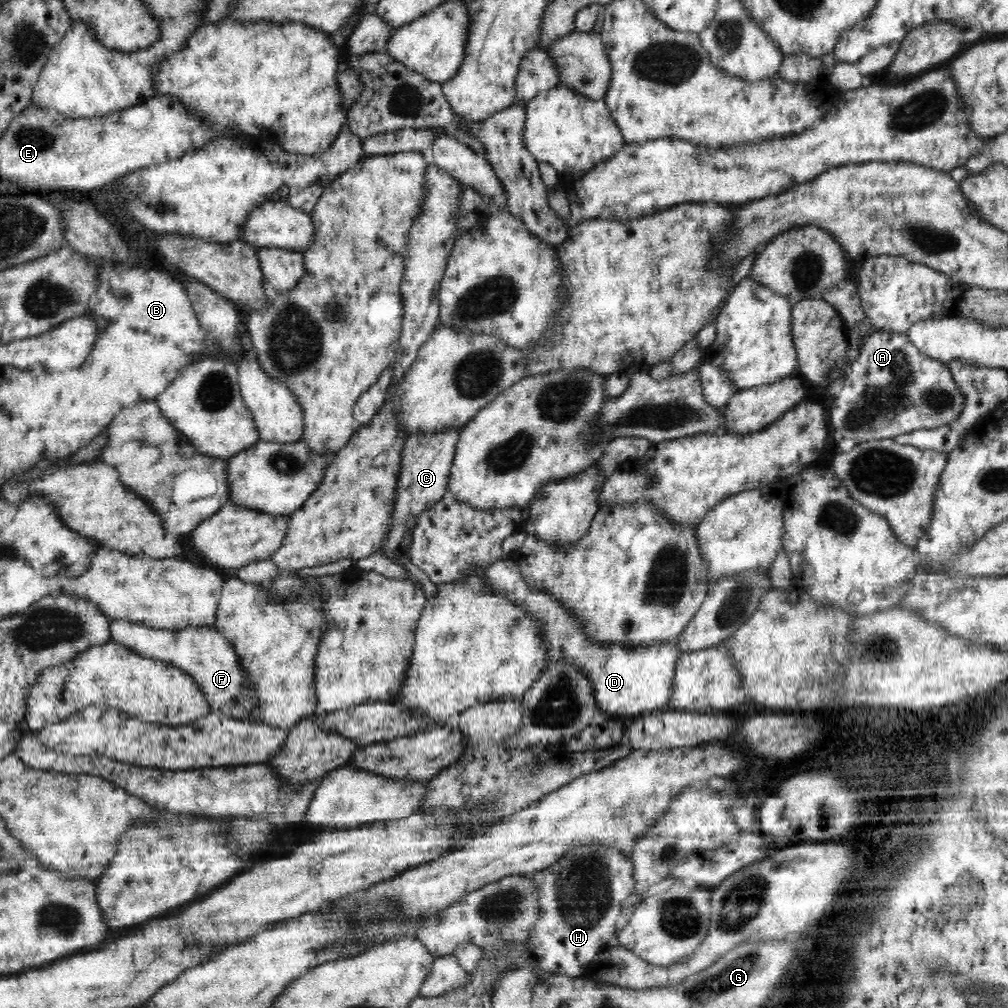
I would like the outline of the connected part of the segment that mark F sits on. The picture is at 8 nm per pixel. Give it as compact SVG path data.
M128 619L110 620L111 641L124 645L144 658L169 662L193 677L209 702L211 712L238 720L249 720L259 702L251 680L234 645L215 627L186 627L182 630L158 630Z

